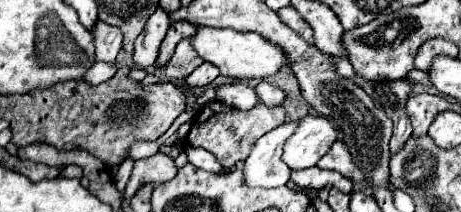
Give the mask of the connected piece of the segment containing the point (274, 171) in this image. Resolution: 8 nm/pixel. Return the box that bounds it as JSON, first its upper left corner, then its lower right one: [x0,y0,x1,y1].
[244,120,300,188]

